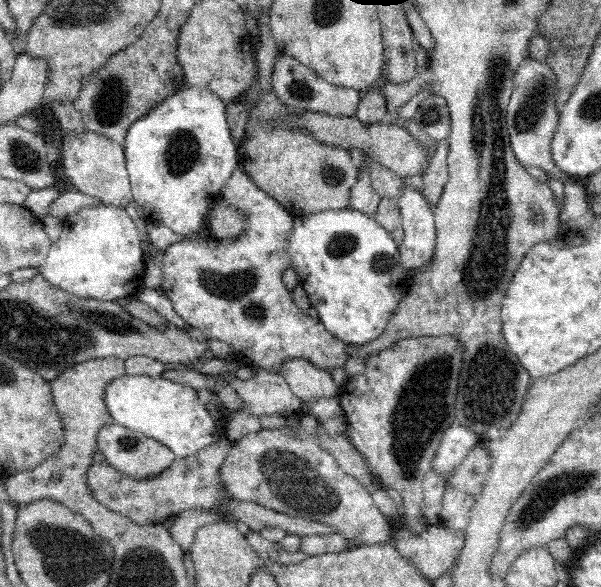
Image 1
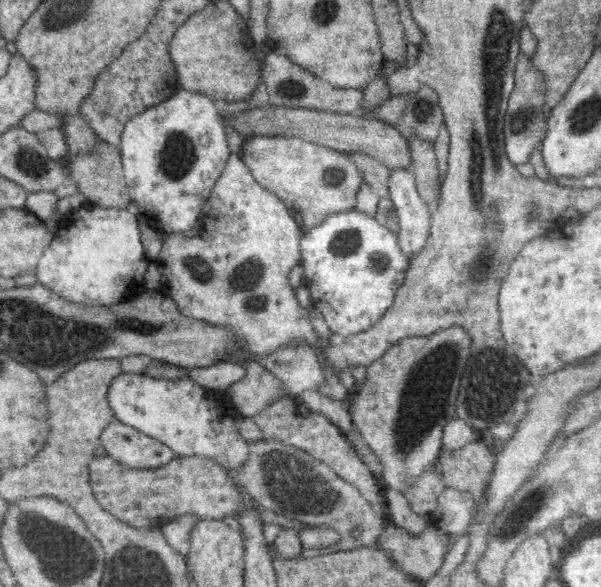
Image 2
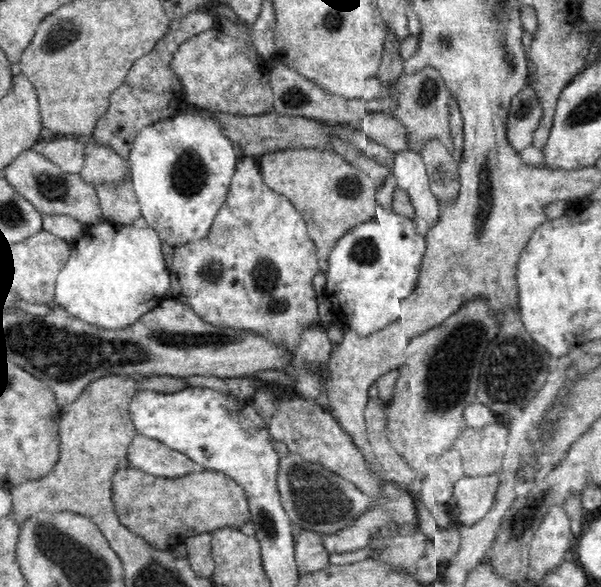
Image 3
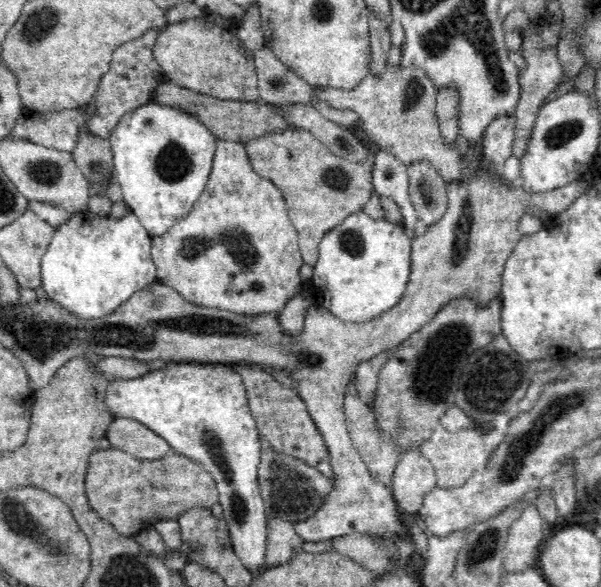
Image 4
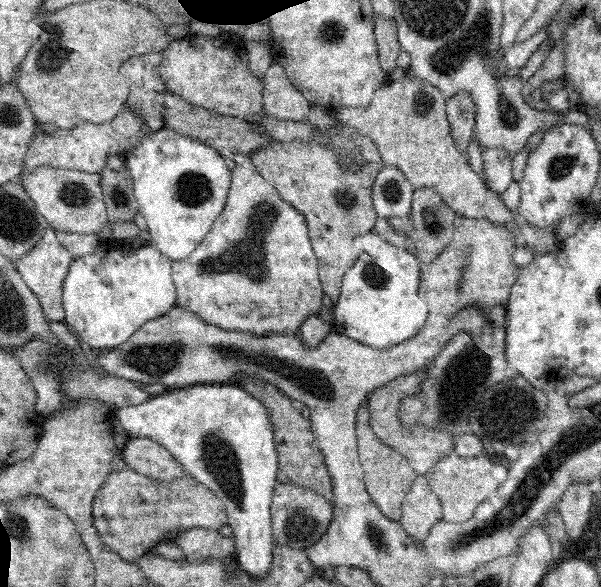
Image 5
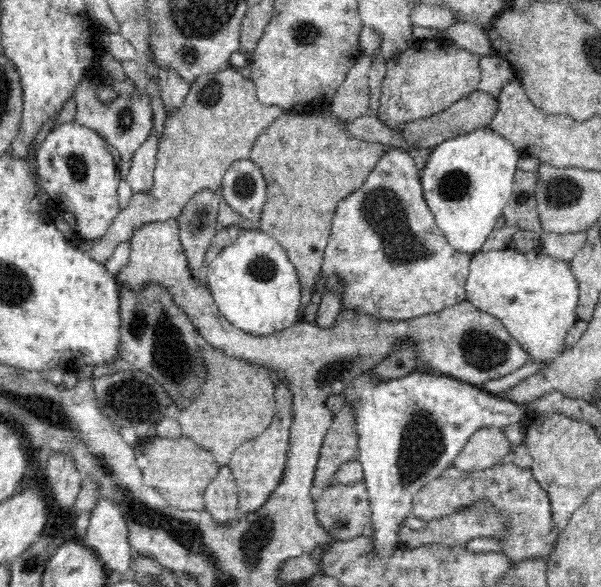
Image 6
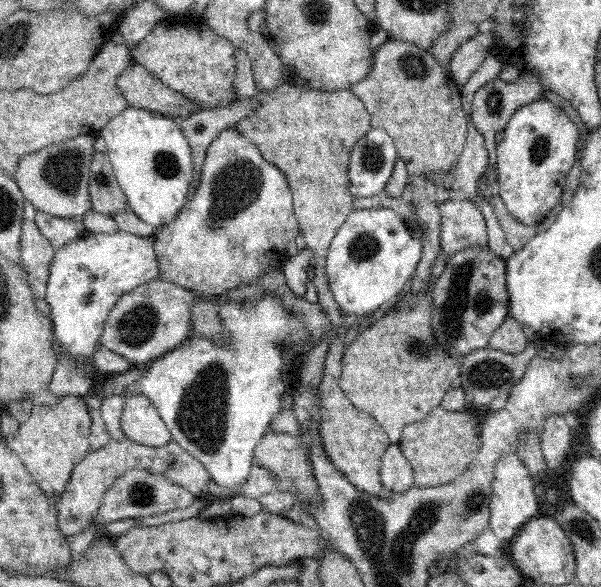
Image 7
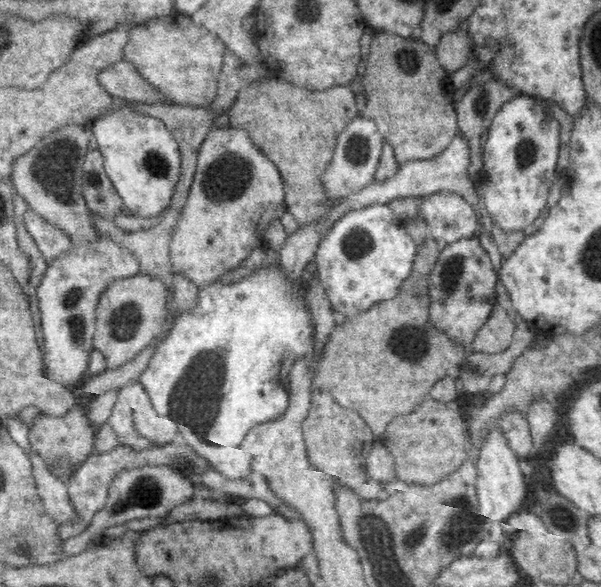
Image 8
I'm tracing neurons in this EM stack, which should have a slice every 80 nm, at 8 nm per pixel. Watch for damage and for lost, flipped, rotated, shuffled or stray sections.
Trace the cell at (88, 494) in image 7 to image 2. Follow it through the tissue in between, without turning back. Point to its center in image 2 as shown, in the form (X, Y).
(150, 498)

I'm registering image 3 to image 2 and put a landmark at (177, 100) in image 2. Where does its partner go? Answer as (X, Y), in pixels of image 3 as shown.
(189, 114)

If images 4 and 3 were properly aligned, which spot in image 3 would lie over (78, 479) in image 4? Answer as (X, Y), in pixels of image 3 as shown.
(102, 496)

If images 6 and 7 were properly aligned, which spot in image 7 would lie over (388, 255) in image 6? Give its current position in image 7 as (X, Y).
(234, 233)

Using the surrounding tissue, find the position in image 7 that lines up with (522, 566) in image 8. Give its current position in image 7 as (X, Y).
(513, 563)

